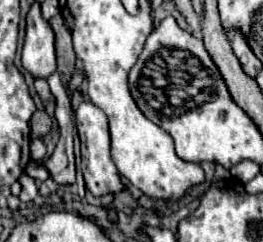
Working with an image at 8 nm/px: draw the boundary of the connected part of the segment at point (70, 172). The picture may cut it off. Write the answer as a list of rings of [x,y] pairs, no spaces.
[[[57,72],[51,74],[47,82],[51,86],[51,94],[53,94],[56,102],[54,115],[58,122],[60,138],[57,146],[55,146],[55,152],[45,160],[37,160],[37,164],[47,168],[51,178],[57,184],[67,186],[67,184],[75,182],[74,124],[70,114],[71,103]]]

